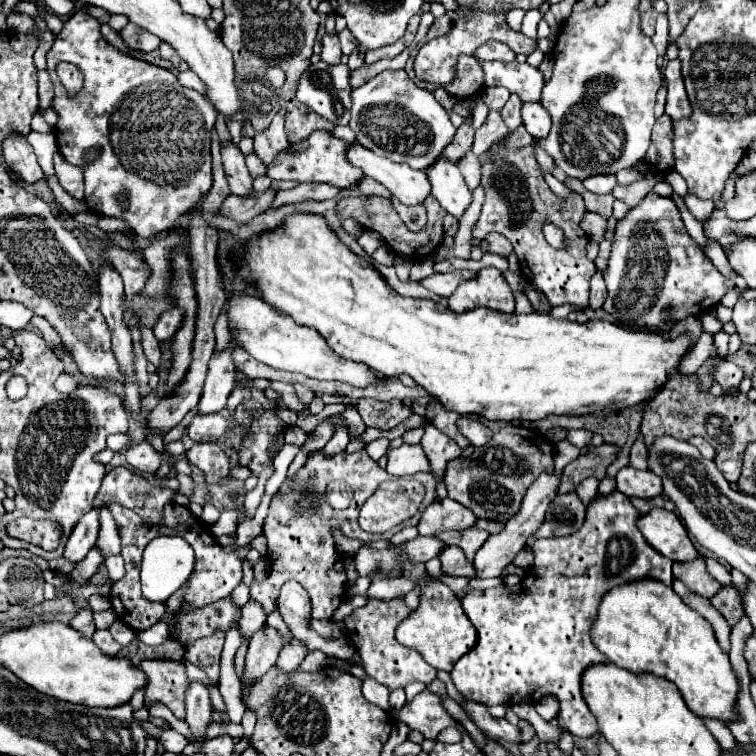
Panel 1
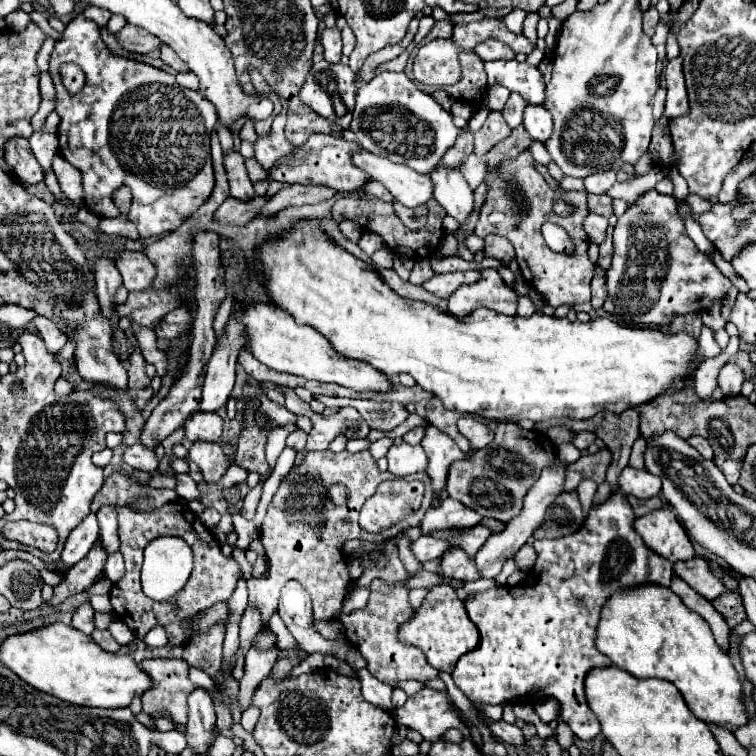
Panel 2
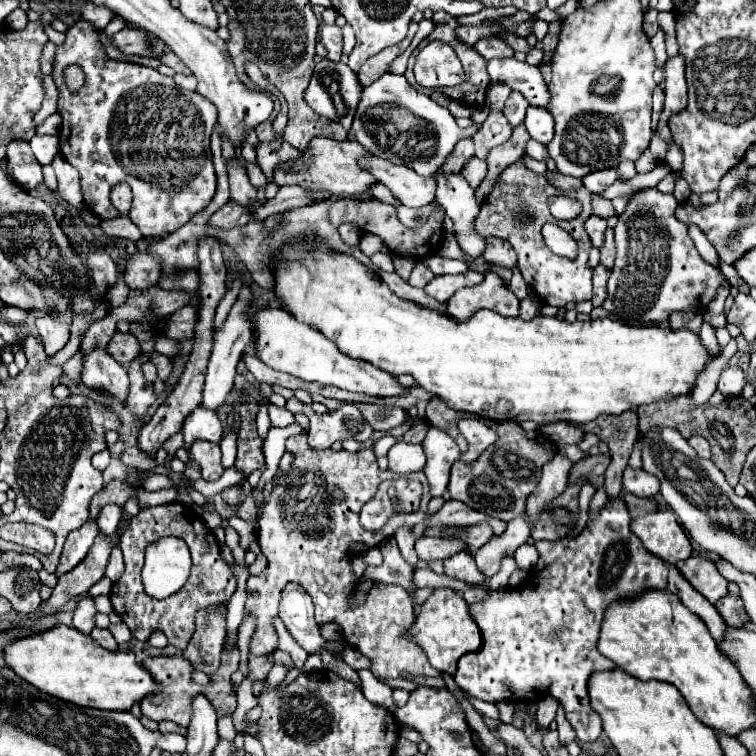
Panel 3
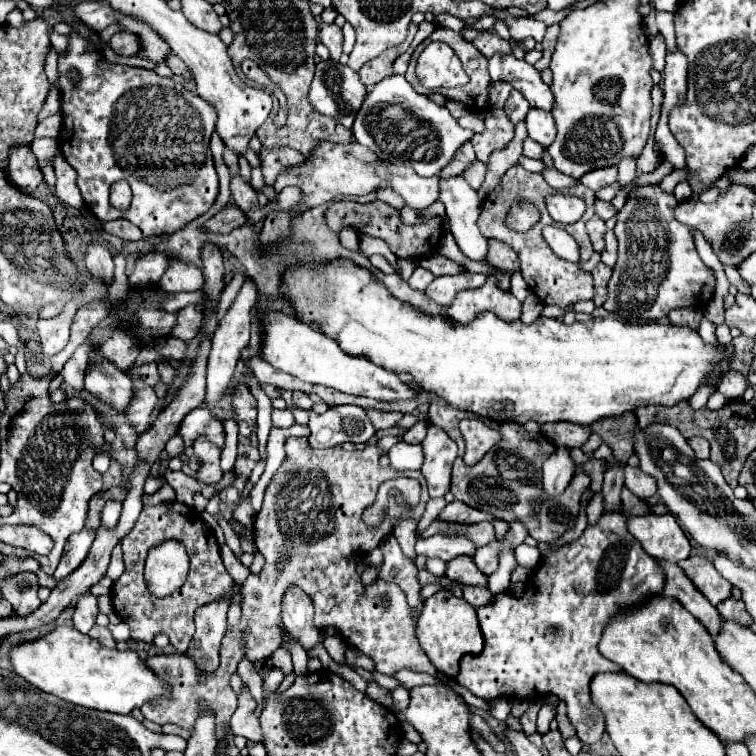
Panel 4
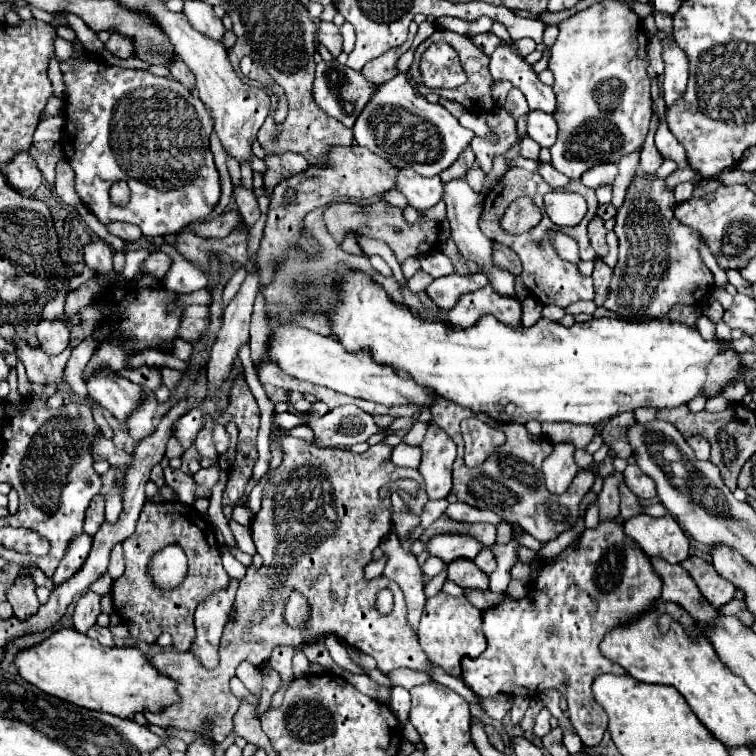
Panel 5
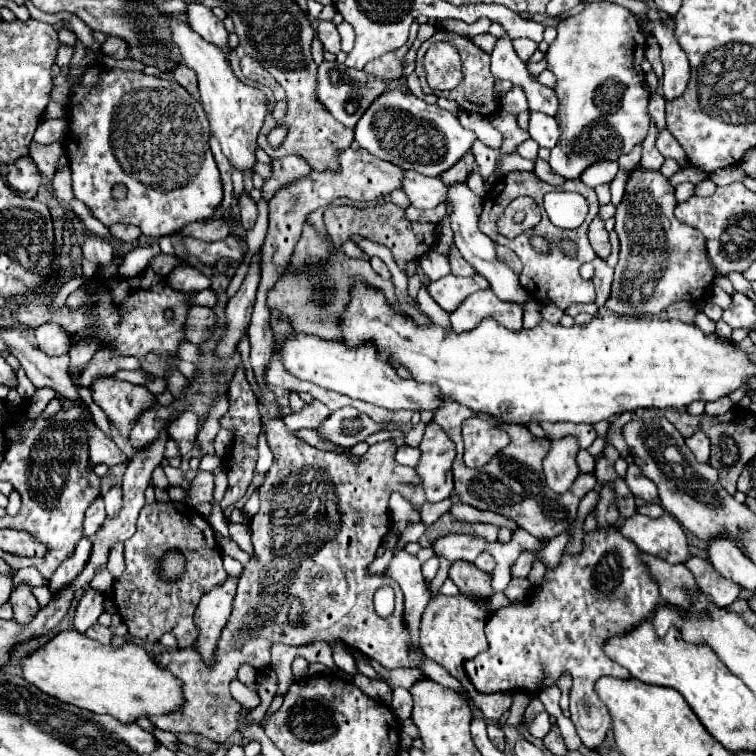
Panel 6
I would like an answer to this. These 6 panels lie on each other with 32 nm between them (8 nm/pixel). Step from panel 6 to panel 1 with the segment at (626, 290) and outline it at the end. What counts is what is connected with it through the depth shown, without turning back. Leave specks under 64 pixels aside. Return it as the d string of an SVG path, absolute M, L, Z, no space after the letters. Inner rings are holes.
M656 192L646 194L638 206L630 208L626 216L618 220L604 280L608 298L602 308L612 314L618 324L660 332L668 330L674 320L700 314L708 304L709 308L718 304L722 296L734 288L734 282L724 278L688 236L674 200L670 196L658 196ZM662 310L672 314L662 320Z

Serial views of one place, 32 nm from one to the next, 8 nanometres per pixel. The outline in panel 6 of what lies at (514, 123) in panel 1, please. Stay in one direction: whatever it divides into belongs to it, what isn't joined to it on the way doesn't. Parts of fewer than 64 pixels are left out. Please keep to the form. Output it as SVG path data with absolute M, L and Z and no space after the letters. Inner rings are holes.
M512 86L506 96L502 98L502 108L510 114L520 114L524 110L528 110L528 100L526 100L526 94L522 92L520 86Z

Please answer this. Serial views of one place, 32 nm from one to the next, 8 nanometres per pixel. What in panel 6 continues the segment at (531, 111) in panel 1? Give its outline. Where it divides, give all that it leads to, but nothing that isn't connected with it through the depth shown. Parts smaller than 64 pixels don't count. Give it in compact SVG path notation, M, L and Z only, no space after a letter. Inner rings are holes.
M532 112L530 116L530 128L528 128L532 140L536 140L542 148L554 148L558 138L560 138L560 130L558 130L558 122L552 116L544 116L542 112Z

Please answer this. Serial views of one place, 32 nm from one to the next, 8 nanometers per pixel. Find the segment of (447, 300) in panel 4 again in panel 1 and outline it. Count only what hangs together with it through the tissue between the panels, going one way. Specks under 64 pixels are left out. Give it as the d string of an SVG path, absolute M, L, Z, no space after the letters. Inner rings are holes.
M454 270L454 272L448 272L448 274L432 274L430 278L424 278L420 284L426 290L430 290L430 292L448 298L448 296L452 296L452 292L458 288L460 282L472 280L472 278L476 278L476 272L470 272L470 270Z

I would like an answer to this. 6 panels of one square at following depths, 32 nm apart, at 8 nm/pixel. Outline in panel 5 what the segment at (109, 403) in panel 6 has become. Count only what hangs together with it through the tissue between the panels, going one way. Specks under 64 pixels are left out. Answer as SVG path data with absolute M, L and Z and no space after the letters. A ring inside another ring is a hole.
M96 374L86 386L90 396L122 424L126 424L126 420L144 400L142 386L136 386L114 374Z

